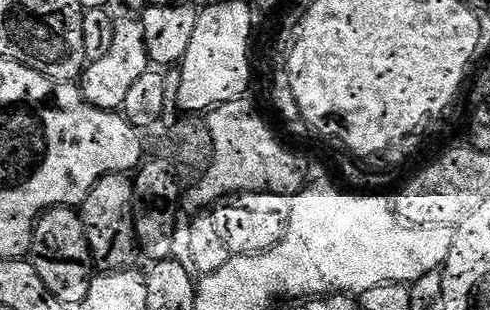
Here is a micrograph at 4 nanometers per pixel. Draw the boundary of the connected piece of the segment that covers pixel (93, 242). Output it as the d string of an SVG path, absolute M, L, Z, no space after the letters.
M112 173L103 176L92 188L93 193L83 207L85 234L89 244L90 254L95 255L98 270L103 273L114 273L126 268L127 258L136 254L137 240L131 215L131 195L133 196L133 183L126 174Z

